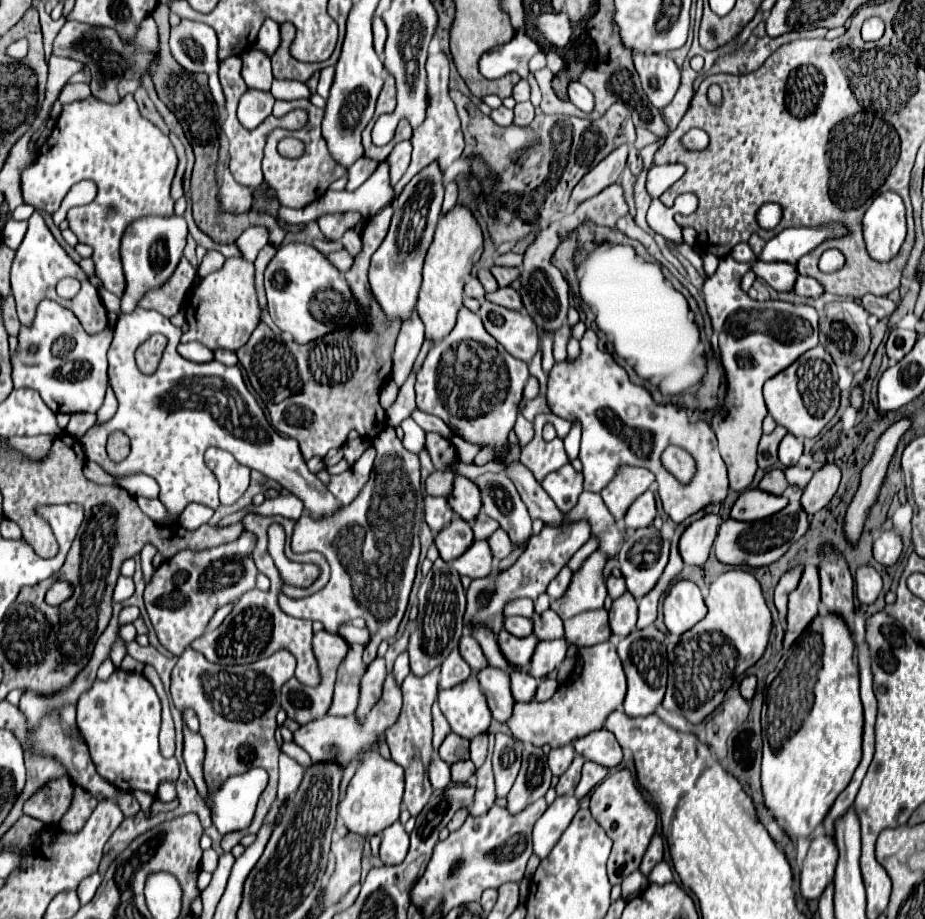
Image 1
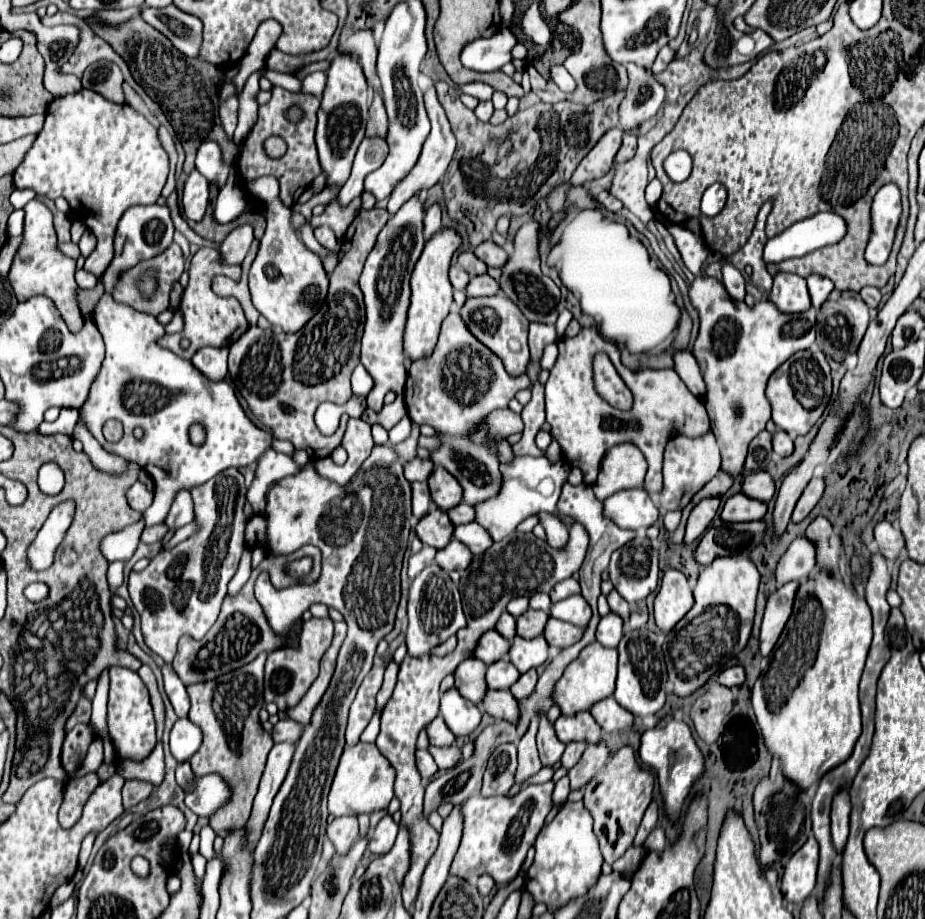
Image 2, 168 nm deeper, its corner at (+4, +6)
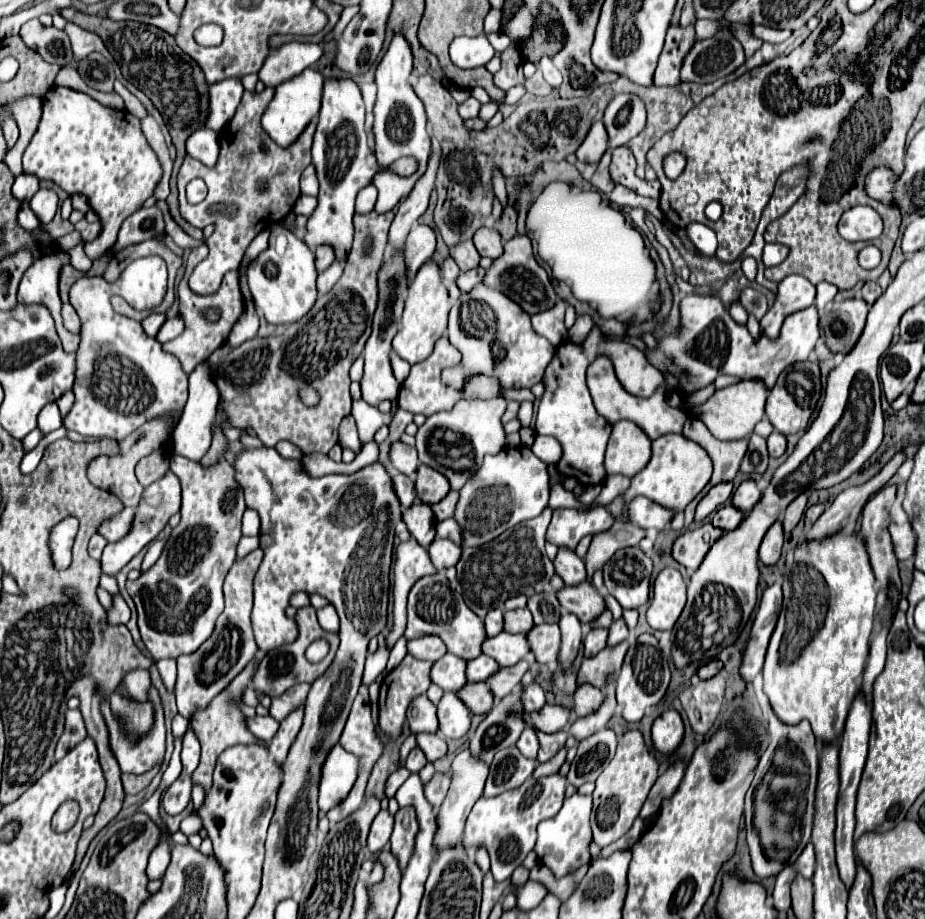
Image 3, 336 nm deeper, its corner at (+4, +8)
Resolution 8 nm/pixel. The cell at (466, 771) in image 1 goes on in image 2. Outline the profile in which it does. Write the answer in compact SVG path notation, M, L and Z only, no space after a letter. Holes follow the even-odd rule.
M429 745L429 753L433 755L439 769L451 769L461 759L461 753L459 753L457 745L449 745L449 747L433 747L433 745Z

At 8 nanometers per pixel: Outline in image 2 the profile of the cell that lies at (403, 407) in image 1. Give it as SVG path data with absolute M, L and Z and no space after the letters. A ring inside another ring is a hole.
M357 365L353 375L351 375L351 389L355 395L367 395L373 387L373 379L369 377L369 373L365 371L363 365Z

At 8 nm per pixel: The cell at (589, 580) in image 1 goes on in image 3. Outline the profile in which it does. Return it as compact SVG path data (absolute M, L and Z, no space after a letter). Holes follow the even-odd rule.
M563 613L559 619L559 627L561 627L559 661L565 665L565 669L569 669L571 661L577 655L579 643L581 643L581 621L573 613Z

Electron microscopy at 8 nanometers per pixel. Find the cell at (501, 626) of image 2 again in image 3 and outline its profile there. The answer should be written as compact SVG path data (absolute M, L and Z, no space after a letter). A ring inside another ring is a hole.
M493 609L487 613L485 621L485 629L487 629L487 637L495 637L497 633L503 631L503 611L501 609Z

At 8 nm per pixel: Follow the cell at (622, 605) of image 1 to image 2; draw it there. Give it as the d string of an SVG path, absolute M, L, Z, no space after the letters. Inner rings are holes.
M613 611L605 617L601 617L595 639L605 645L605 647L617 647L619 639L623 637L623 621L619 615L615 615Z

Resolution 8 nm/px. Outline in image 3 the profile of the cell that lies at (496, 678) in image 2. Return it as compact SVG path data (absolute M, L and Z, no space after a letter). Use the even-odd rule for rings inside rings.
M481 655L473 661L467 663L467 677L471 683L477 683L477 681L487 681L493 673L499 671L499 665L497 661L493 661L491 657L487 655Z

